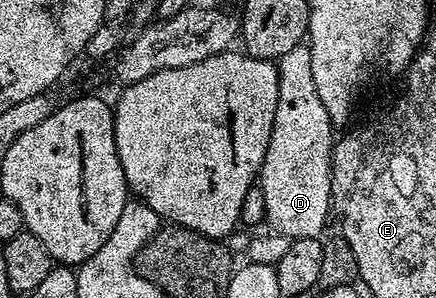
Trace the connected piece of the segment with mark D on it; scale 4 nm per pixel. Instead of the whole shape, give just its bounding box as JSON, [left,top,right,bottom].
[257,45,335,241]

